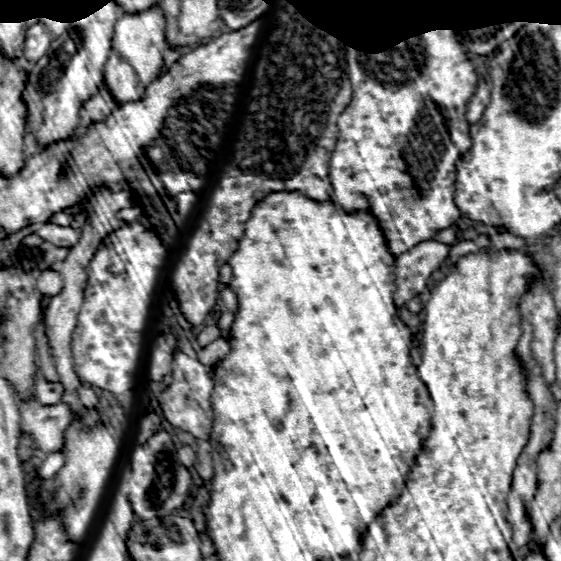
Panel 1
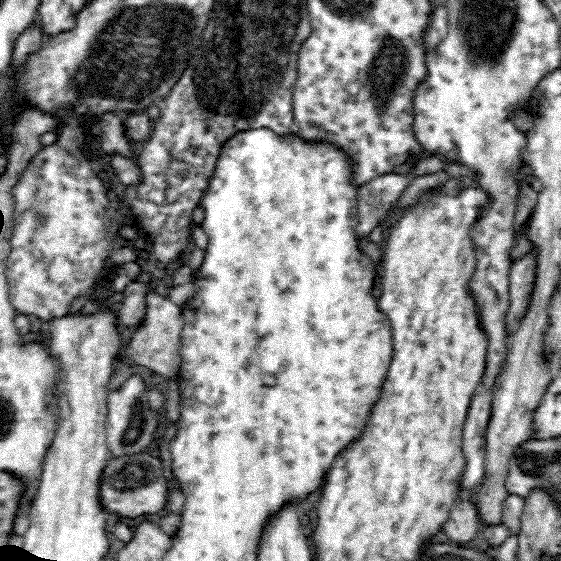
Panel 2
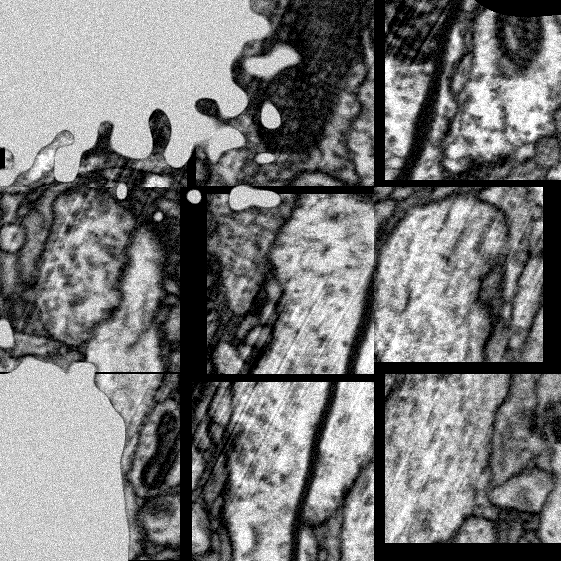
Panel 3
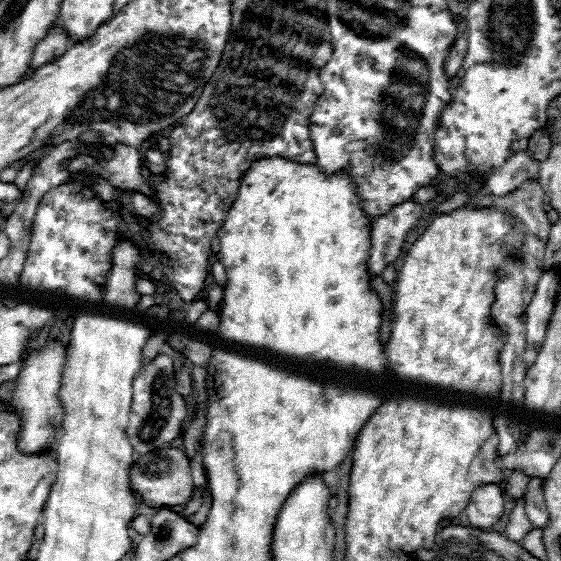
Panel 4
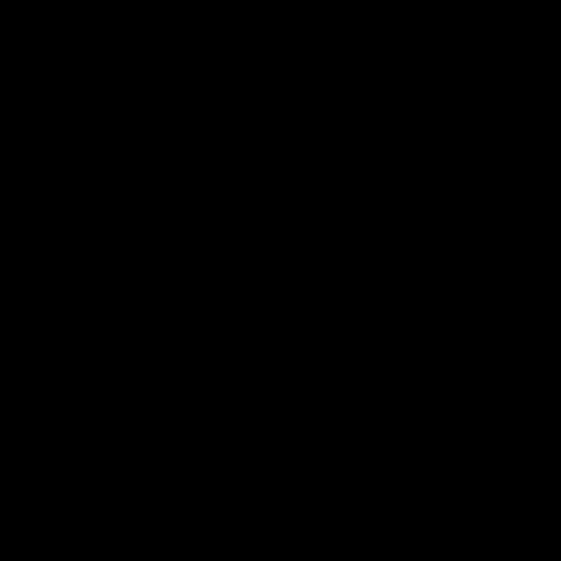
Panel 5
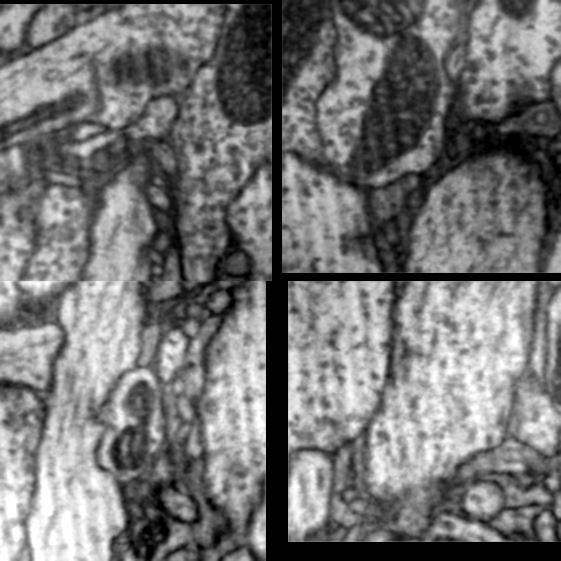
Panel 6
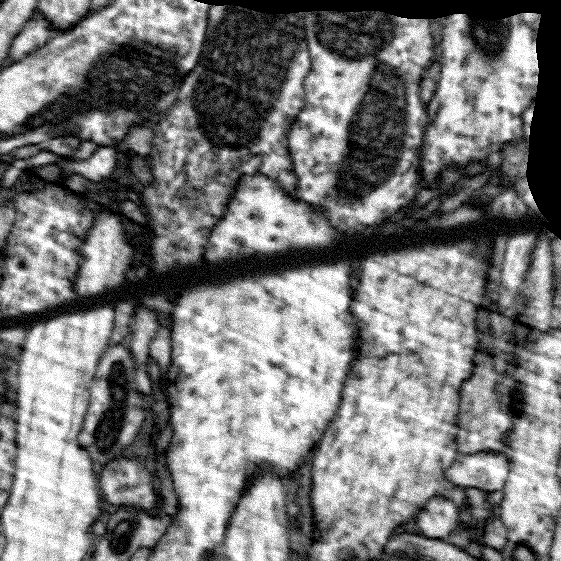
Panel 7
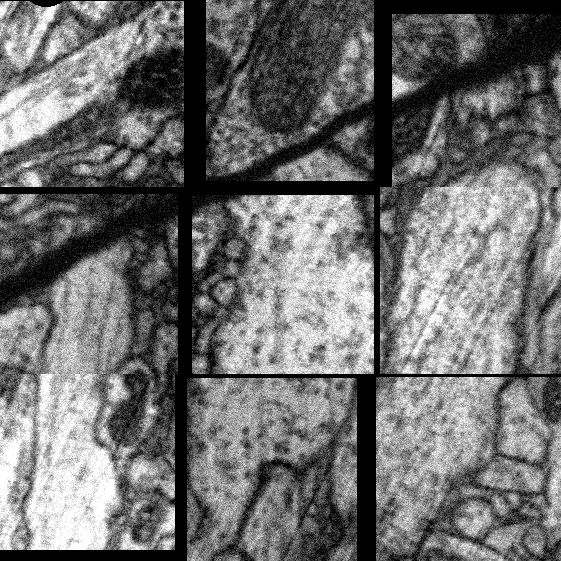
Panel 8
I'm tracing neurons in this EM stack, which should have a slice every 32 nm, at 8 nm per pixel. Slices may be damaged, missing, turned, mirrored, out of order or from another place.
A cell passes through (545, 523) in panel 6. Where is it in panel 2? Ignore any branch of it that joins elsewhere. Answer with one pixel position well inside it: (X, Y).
(513, 505)

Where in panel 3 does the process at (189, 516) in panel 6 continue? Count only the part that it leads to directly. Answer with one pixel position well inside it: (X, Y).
(169, 520)

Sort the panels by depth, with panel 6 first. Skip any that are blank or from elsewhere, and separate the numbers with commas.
6, 8, 7, 3, 4, 1, 2

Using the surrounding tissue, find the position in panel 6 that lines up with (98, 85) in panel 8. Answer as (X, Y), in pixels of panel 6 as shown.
(82, 69)

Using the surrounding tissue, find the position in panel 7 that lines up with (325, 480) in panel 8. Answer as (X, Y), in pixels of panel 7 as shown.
(311, 478)

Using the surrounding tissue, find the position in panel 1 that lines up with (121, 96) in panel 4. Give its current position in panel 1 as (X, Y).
(179, 149)

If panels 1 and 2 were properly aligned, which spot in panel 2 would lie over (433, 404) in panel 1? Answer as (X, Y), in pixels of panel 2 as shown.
(393, 335)

